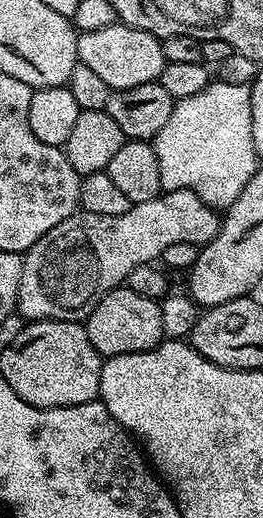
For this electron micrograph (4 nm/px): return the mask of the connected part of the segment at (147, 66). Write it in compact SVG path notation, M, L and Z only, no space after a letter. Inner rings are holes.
M115 24L99 31L87 31L77 38L77 59L80 64L91 67L110 91L143 87L143 83L157 81L165 66L161 46L162 38L151 35L139 27Z

